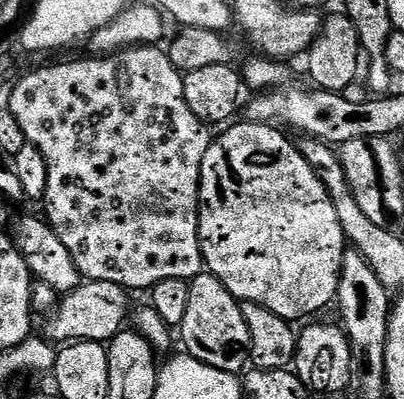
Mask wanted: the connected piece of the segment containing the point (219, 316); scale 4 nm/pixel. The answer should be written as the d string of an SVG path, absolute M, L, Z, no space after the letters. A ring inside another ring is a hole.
M208 270L202 271L200 276L189 281L189 289L191 290L191 299L187 305L187 314L183 317L179 329L181 340L185 343L184 351L190 356L199 358L199 362L203 362L207 366L215 366L215 370L234 374L244 373L250 363L251 334L247 330L247 322L243 322L241 304L229 293L227 286L223 286L223 282L219 282L219 278L215 278Z

